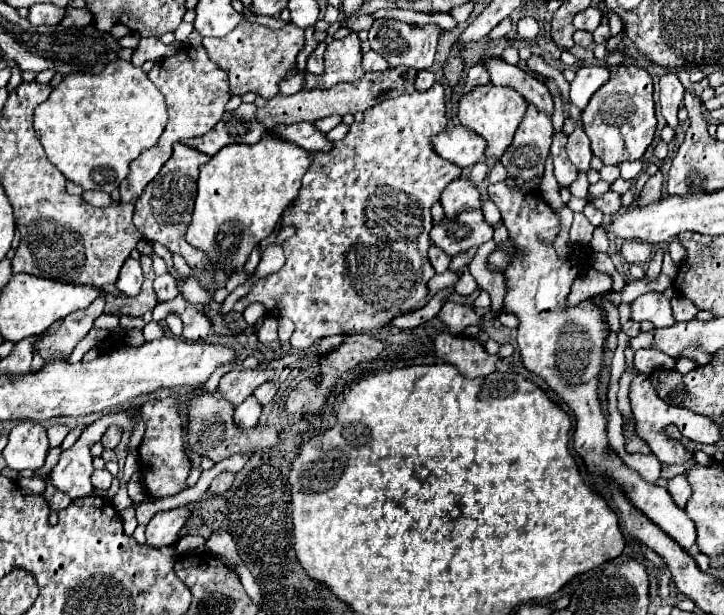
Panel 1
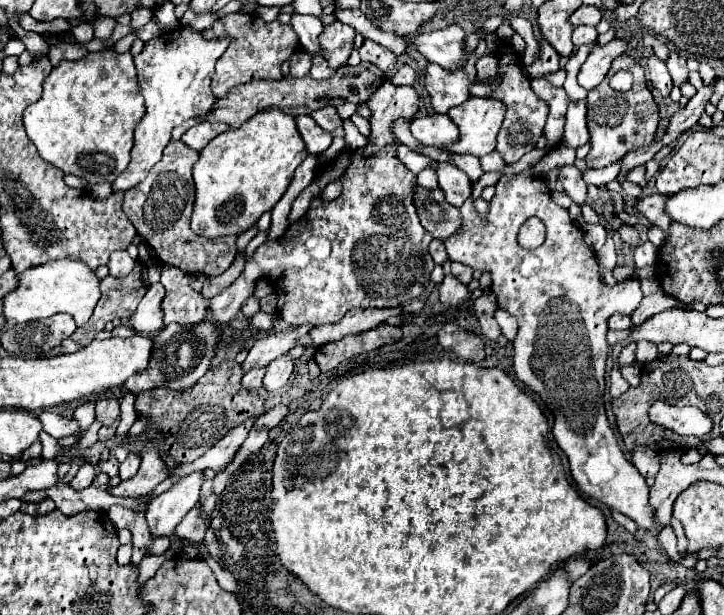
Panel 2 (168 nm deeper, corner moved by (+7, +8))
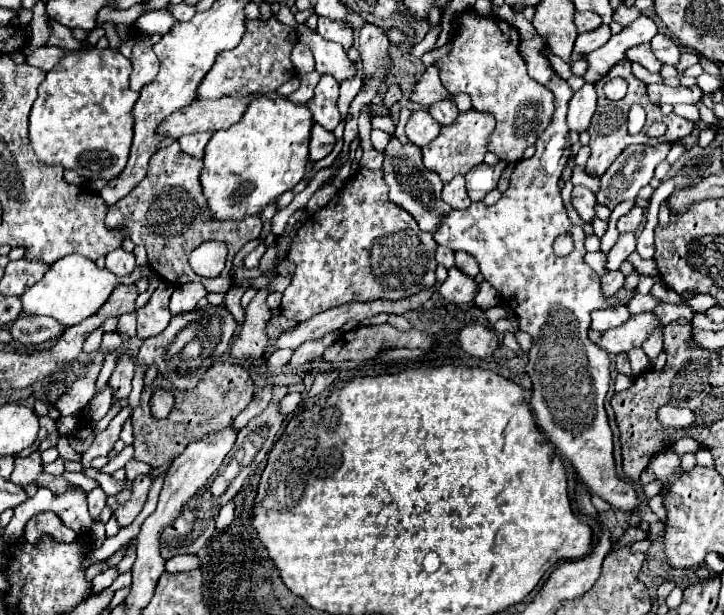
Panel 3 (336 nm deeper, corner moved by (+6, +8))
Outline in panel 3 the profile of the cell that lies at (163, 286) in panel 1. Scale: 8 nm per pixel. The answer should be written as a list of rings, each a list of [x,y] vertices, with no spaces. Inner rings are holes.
[[[161,283],[153,295],[151,301],[137,311],[137,337],[139,339],[149,339],[159,335],[171,321],[169,313],[169,297],[175,287],[169,283]]]

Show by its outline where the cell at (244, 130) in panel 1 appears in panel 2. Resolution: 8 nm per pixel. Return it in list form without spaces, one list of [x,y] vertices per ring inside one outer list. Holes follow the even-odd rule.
[[[202,121],[202,123],[194,125],[194,127],[190,127],[190,129],[182,135],[182,141],[184,141],[188,147],[192,147],[192,149],[202,151],[216,135],[224,133],[226,129],[228,129],[226,123],[210,123],[210,121]]]

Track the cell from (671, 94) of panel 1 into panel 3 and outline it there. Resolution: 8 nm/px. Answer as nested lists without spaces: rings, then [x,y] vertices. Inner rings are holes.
[[[641,43],[637,47],[631,47],[625,55],[629,61],[633,63],[639,63],[643,65],[647,71],[659,71],[661,69],[661,63],[659,59],[655,59],[655,55],[651,53],[651,45],[649,43]]]

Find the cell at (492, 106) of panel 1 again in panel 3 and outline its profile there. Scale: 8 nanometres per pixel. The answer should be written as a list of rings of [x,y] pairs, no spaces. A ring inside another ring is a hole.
[[[475,109],[461,113],[451,127],[441,127],[437,139],[421,149],[423,165],[429,171],[435,171],[443,183],[449,183],[455,175],[465,175],[483,161],[487,153],[487,139],[493,129],[495,129],[495,119],[491,119],[491,115],[475,113]]]

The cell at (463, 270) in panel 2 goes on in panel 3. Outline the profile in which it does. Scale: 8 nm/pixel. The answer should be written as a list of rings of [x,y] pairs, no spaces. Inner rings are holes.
[[[457,251],[455,253],[455,265],[461,269],[461,271],[465,271],[467,275],[471,275],[471,277],[475,277],[477,273],[479,273],[479,265],[477,265],[477,261],[471,257],[471,255],[467,255],[467,253],[463,253],[463,251]]]

